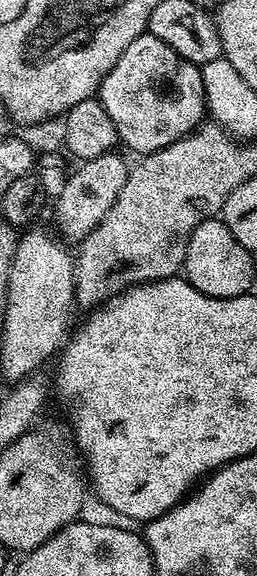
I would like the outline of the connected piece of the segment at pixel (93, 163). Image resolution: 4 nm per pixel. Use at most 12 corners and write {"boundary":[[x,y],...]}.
{"boundary":[[113,150],[80,169],[56,200],[59,235],[85,240],[130,171]]}

